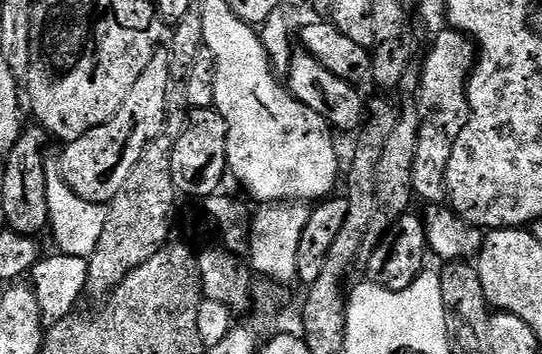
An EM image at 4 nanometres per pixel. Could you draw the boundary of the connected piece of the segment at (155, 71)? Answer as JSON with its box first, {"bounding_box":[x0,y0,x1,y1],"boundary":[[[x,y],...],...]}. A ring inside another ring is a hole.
{"bounding_box":[58,53,169,205],"boundary":[[[156,53],[145,73],[137,77],[137,85],[129,89],[129,97],[117,109],[117,113],[105,125],[97,125],[97,129],[89,129],[77,141],[66,144],[62,149],[63,156],[59,159],[58,174],[69,185],[77,197],[81,197],[90,203],[102,203],[107,205],[111,202],[114,194],[124,184],[133,161],[147,142],[162,135],[164,123],[167,121],[167,83],[169,84],[169,59],[166,54]]]}

